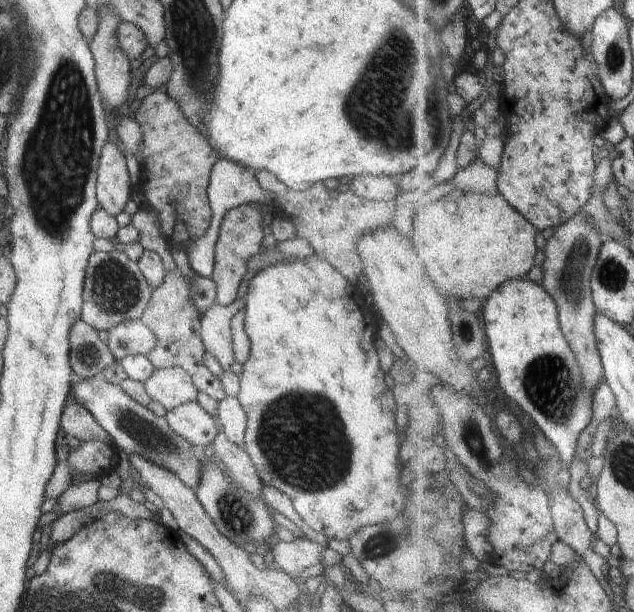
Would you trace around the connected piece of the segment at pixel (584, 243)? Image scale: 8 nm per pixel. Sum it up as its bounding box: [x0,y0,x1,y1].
[542,213,606,398]

